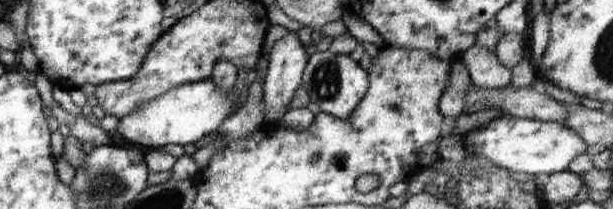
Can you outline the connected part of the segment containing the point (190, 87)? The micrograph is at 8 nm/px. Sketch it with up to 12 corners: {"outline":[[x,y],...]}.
{"outline":[[212,80],[180,85],[119,117],[117,132],[159,149],[193,144],[233,114]]}

